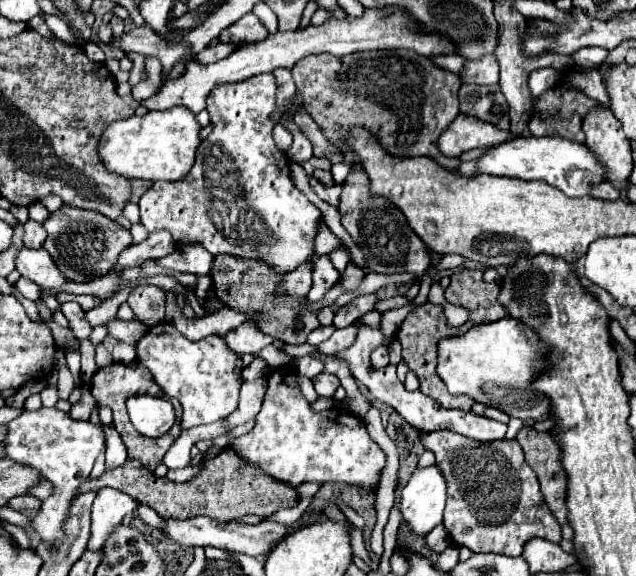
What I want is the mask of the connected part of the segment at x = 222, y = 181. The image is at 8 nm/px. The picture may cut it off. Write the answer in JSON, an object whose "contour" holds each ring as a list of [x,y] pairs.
{"contour":[[[272,73],[254,75],[242,83],[220,85],[210,93],[208,113],[214,131],[202,141],[196,153],[196,163],[182,183],[156,181],[138,201],[140,223],[150,231],[170,231],[176,243],[200,243],[212,255],[230,253],[246,259],[262,259],[276,271],[294,271],[300,263],[308,261],[314,249],[316,223],[320,209],[306,199],[302,191],[290,179],[290,159],[280,151],[272,139],[270,113],[276,107],[274,101],[276,81]]]}

